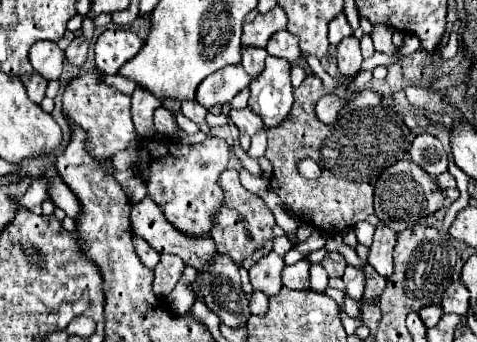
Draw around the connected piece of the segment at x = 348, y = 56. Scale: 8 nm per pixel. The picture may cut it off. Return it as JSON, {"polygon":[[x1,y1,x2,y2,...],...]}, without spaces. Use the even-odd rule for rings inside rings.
{"polygon":[[354,36,344,38,338,44,338,70,344,78,354,78,360,72,360,64,362,64,362,54,360,54,360,42]]}

